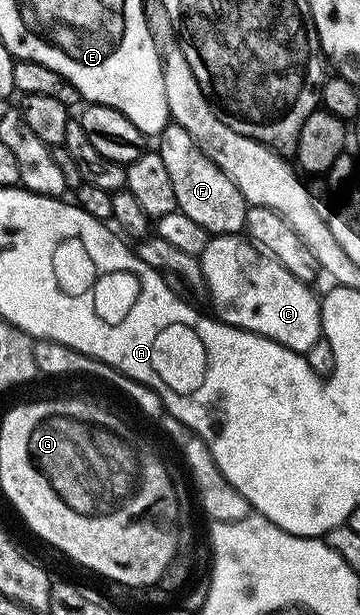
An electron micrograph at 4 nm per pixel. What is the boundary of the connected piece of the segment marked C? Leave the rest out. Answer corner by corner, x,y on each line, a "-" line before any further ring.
242,234
208,238
201,256
205,291
215,302
214,314
231,327
277,341
290,351
306,353
315,348
325,331
325,315
319,312
319,299
308,284
302,283
285,265
256,247

